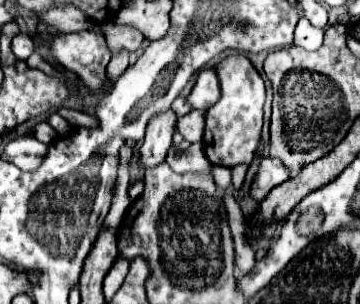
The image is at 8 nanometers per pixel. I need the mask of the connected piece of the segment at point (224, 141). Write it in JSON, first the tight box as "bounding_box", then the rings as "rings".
{"bounding_box":[202,54,264,168],"rings":[[[234,54],[216,66],[220,78],[222,98],[206,110],[206,130],[202,148],[212,164],[234,168],[238,164],[250,164],[260,142],[262,116],[264,116],[264,80],[244,54]]]}

